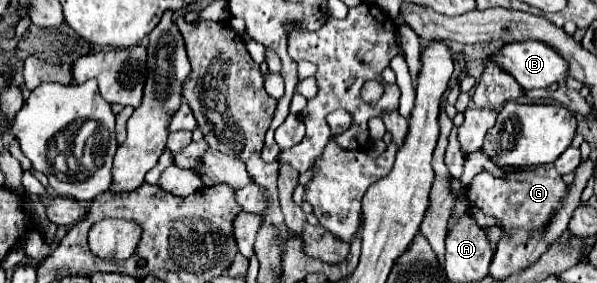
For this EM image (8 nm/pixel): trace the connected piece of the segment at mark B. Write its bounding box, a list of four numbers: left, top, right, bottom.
[492,41,570,89]

